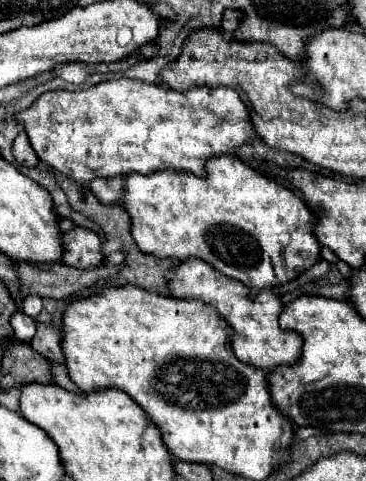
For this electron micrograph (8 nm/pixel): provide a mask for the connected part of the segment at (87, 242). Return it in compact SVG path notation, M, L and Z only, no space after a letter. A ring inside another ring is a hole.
M75 227L69 233L63 233L63 263L71 267L99 267L105 261L101 249L101 237L83 227Z

